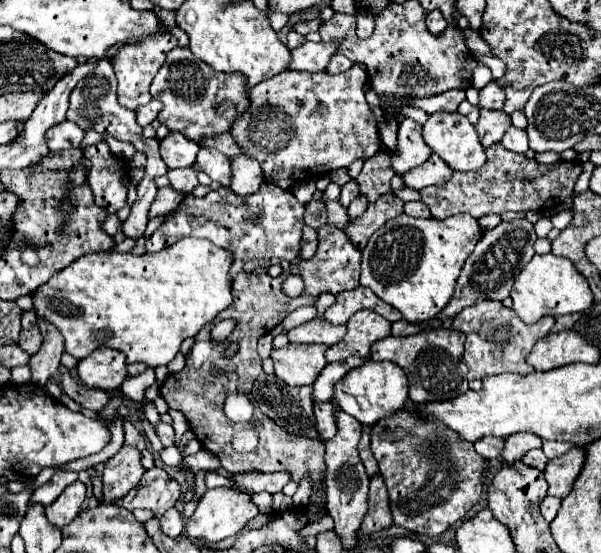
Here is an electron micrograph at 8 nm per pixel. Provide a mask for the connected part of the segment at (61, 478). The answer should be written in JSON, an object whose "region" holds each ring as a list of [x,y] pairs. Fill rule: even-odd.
{"region":[[[56,472],[48,484],[44,484],[32,492],[30,504],[40,504],[40,506],[48,508],[62,494],[62,490],[68,484],[72,484],[76,478],[78,478],[78,474],[74,474],[74,472]]]}

